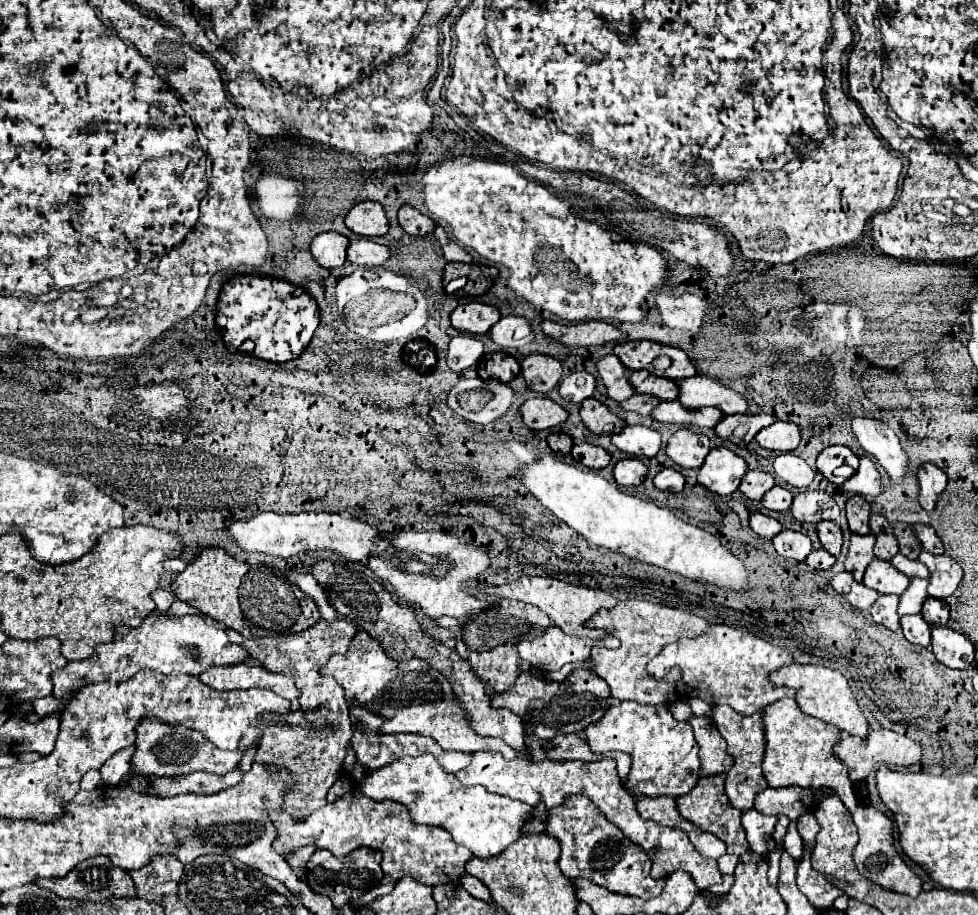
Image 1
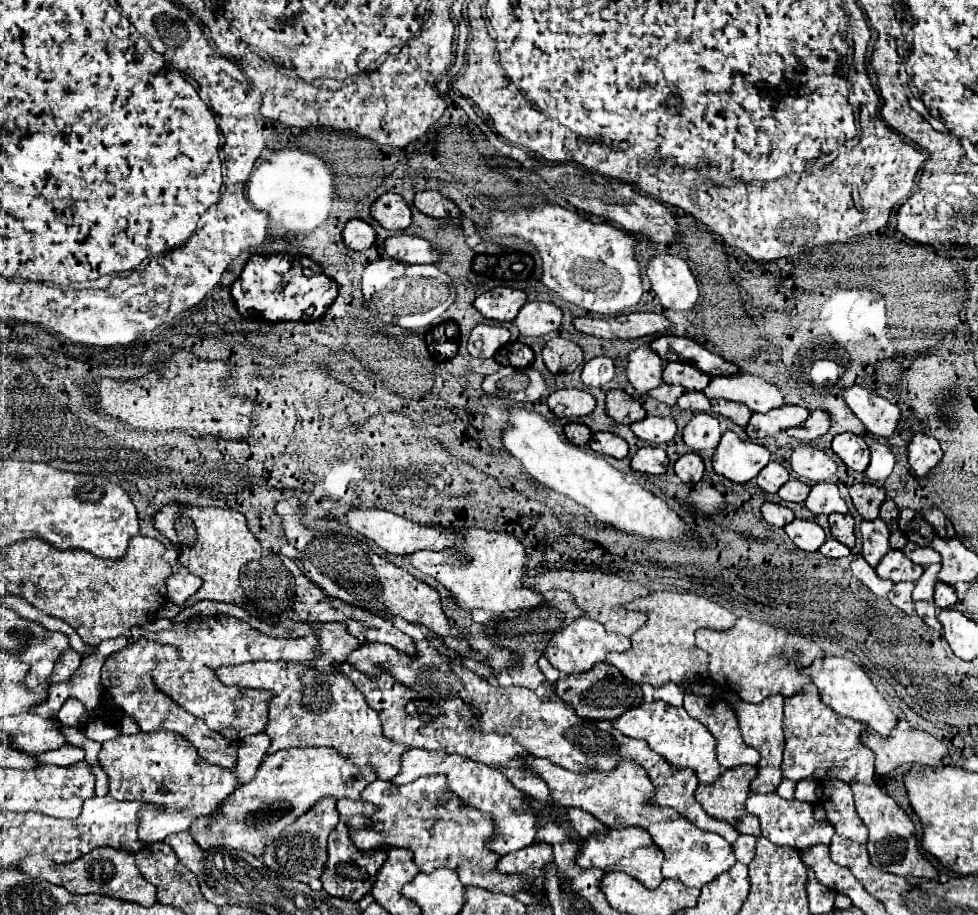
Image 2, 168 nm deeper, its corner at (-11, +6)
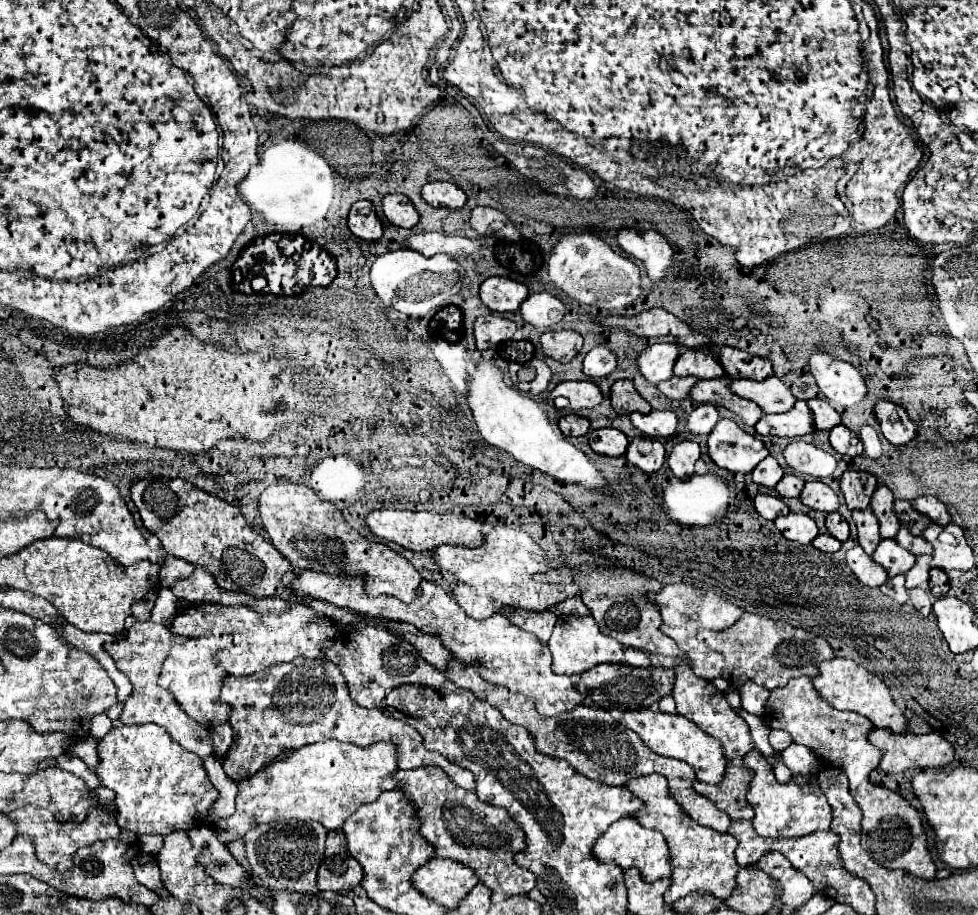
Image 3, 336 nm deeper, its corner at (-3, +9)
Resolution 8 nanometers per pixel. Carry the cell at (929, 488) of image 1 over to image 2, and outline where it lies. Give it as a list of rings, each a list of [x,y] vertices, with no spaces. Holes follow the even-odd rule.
[[[917,433],[909,443],[909,463],[919,477],[927,477],[943,459],[941,445],[937,439]]]

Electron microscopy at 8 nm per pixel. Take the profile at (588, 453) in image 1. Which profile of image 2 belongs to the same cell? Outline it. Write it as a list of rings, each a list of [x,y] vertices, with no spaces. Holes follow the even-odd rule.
[[[593,433],[591,441],[589,441],[589,447],[595,453],[611,455],[611,457],[617,457],[617,459],[623,459],[629,453],[627,441],[623,441],[621,437],[613,435],[613,433]]]

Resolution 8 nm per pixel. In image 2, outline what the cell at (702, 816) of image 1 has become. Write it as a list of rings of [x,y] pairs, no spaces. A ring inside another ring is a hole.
[[[739,765],[733,769],[727,769],[715,783],[711,785],[699,785],[695,791],[695,799],[701,803],[701,807],[715,819],[727,821],[731,823],[741,835],[753,835],[759,837],[761,835],[761,827],[759,827],[759,819],[749,815],[745,811],[745,799],[749,797],[749,783],[753,781],[753,777],[757,775],[757,767],[753,765]]]

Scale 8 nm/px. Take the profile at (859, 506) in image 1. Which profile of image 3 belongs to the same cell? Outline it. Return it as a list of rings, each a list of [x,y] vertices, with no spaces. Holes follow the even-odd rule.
[[[847,470],[841,476],[841,490],[845,494],[845,502],[849,506],[849,510],[863,510],[869,506],[871,496],[877,488],[877,480],[873,474],[869,472],[855,472],[855,470]]]

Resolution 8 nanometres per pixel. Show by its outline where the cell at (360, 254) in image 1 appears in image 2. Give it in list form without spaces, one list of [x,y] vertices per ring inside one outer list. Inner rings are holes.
[[[393,235],[383,243],[385,255],[403,263],[437,263],[439,257],[431,251],[429,241],[413,235]]]

